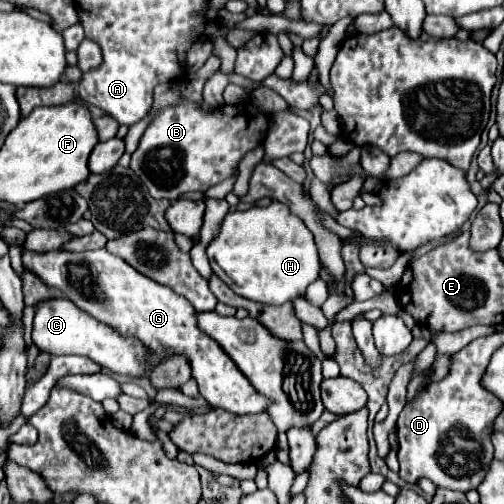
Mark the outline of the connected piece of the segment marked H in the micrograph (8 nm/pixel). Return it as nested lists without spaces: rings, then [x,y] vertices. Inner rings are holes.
[[[283,202],[229,212],[221,222],[219,236],[209,244],[207,256],[211,270],[235,294],[271,306],[281,306],[303,296],[321,270],[311,230]]]

